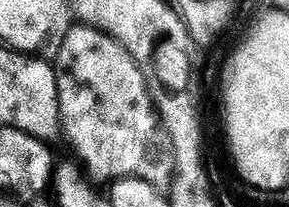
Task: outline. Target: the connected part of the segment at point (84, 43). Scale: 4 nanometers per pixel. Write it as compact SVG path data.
M77 23L74 26L62 39L61 50L55 60L61 131L64 140L69 140L73 148L73 157L90 182L112 183L122 177L134 177L151 183L159 190L168 190L173 184L173 146L169 144L169 134L157 115L157 106L153 103L153 95L149 91L149 84L145 82L143 71L127 47L116 38L89 25Z

